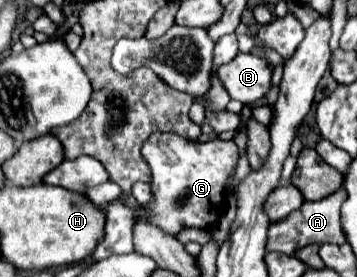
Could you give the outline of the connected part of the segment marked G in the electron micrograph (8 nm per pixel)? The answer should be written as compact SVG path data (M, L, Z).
M152 133L144 145L142 155L152 171L150 193L152 199L140 207L128 207L124 201L112 201L108 205L106 217L106 235L94 251L94 259L106 259L114 253L132 253L132 225L134 221L146 221L164 233L172 233L174 237L188 227L208 229L212 225L212 209L216 211L214 223L220 219L224 209L226 181L232 177L240 151L234 141L192 141L178 137L176 133Z

